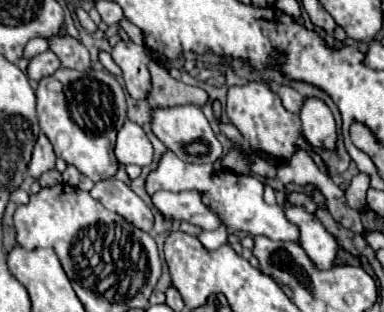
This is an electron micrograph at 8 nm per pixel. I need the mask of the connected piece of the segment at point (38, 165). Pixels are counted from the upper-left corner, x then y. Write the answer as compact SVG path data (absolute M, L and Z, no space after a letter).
M39 134L37 138L37 144L33 148L33 154L31 154L31 160L27 164L27 174L31 178L39 178L43 172L49 172L55 168L55 156L53 156L53 148L49 144L49 140Z

